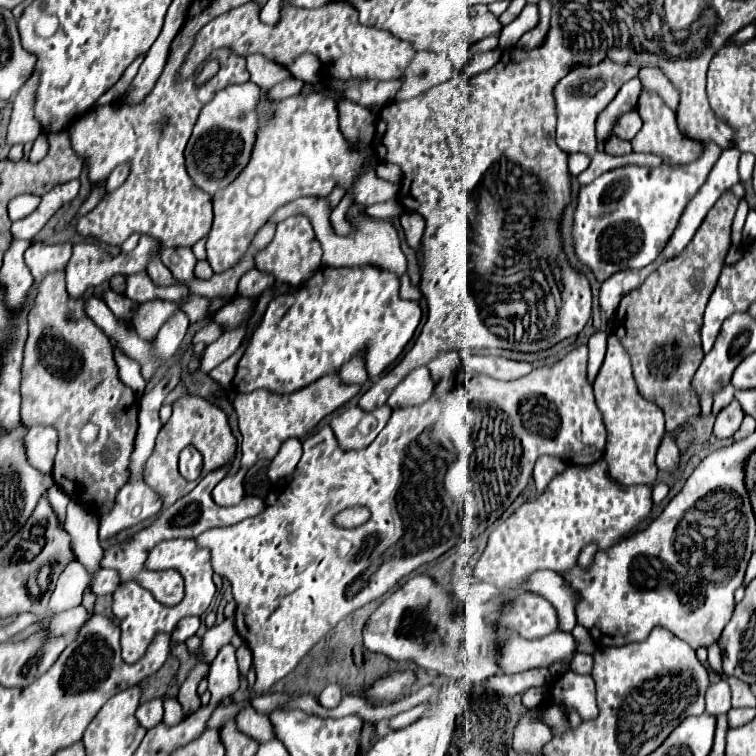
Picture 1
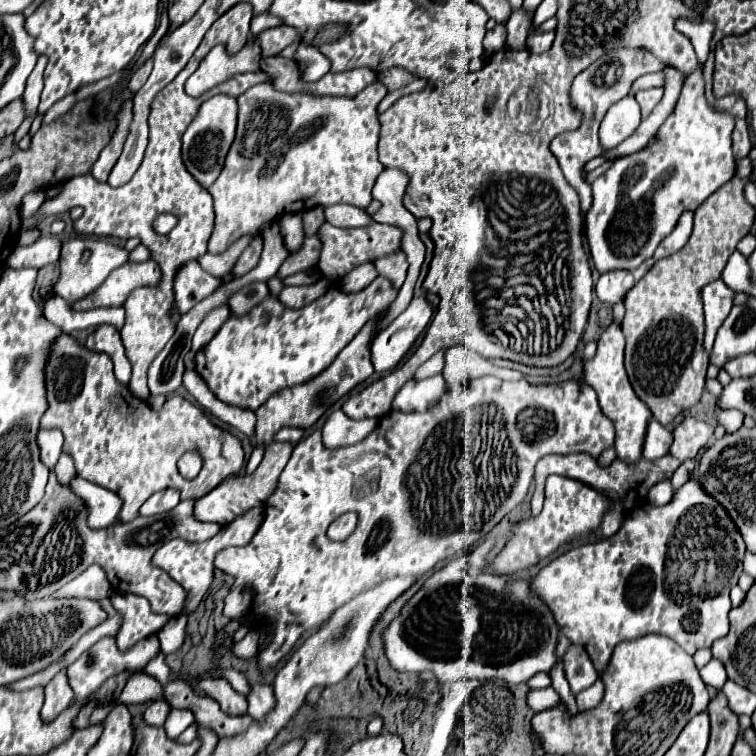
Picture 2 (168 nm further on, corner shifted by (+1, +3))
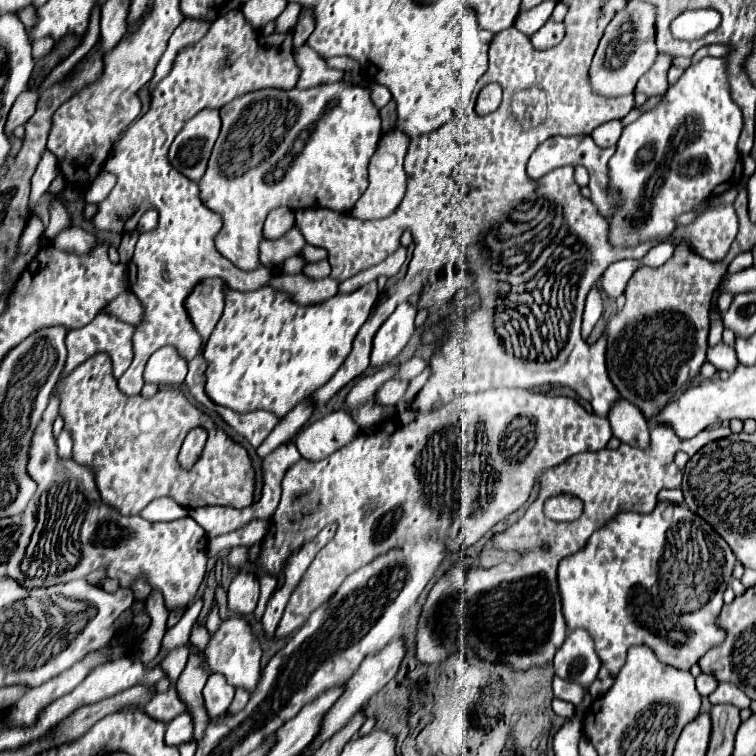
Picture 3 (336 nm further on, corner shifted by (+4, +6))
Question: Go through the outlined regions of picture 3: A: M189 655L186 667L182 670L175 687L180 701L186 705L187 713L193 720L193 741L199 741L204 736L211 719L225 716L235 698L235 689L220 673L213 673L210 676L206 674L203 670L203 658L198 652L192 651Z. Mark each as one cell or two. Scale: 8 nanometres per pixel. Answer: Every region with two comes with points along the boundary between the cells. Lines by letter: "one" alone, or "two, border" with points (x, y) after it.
A: two, border (209, 676), (202, 688), (202, 697), (207, 711), (206, 714), (211, 718)

